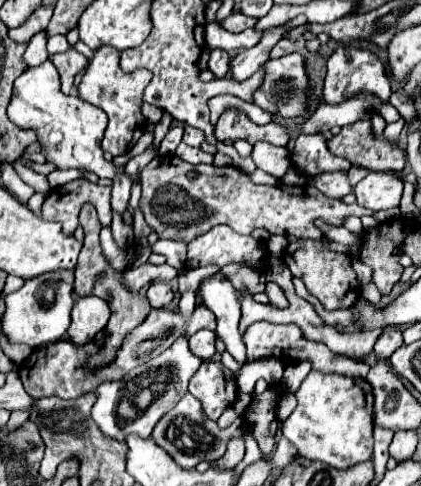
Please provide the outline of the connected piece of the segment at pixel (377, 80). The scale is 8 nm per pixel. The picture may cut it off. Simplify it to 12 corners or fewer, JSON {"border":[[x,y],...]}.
{"border":[[353,45],[327,59],[323,99],[389,101],[383,63]]}

